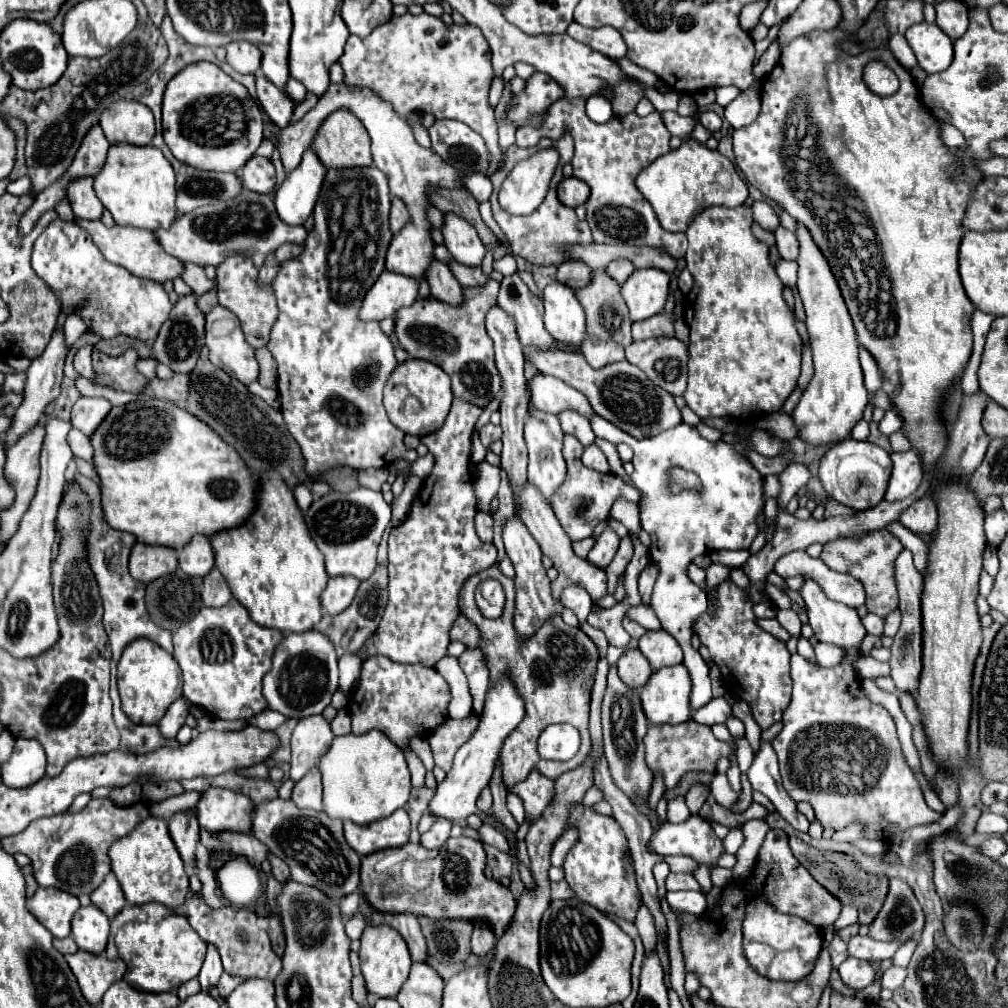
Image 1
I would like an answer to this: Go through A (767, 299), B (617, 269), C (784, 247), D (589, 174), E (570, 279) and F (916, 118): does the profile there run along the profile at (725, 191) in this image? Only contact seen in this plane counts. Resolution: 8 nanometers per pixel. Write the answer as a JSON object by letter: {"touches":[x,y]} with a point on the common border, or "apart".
{"A":{"touches":[711,206]},"B":"apart","C":"apart","D":{"touches":[648,200]},"E":"apart","F":{"touches":[743,178]}}

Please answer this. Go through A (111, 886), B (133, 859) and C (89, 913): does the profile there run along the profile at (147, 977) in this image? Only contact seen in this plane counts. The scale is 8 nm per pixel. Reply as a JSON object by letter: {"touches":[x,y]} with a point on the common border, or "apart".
{"A":{"touches":[119,912]},"B":{"touches":[152,902]},"C":{"touches":[108,936]}}

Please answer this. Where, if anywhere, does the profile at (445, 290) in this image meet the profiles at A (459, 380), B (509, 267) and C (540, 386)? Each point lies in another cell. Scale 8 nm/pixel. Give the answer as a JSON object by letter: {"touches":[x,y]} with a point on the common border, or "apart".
{"A":{"touches":[449,302]},"B":"apart","C":"apart"}

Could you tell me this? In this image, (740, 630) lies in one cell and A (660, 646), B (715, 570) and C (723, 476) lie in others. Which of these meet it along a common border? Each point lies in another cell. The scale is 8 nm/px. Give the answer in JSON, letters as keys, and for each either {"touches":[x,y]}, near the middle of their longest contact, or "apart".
{"A":"apart","B":{"touches":[721,581]},"C":{"touches":[694,619]}}

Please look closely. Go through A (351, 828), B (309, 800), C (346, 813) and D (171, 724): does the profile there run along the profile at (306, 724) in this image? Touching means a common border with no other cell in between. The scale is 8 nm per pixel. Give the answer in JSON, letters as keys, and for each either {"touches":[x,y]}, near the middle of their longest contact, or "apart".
{"A":"apart","B":{"touches":[306,773]},"C":{"touches":[326,750]},"D":"apart"}

